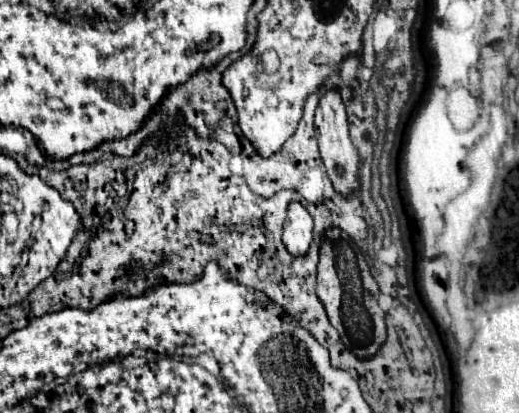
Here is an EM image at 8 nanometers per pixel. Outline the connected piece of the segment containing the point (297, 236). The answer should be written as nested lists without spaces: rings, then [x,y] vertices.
[[[291,201],[287,207],[287,217],[283,223],[283,243],[291,255],[305,255],[309,245],[311,245],[311,235],[313,231],[313,219],[307,213],[307,209]]]

